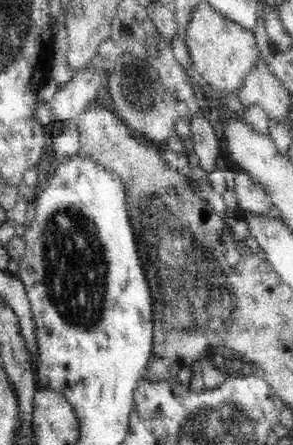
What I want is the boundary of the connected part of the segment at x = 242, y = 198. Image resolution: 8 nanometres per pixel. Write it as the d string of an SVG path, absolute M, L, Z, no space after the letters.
M236 172L234 193L241 213L263 214L272 207L261 185L254 183L248 172Z

